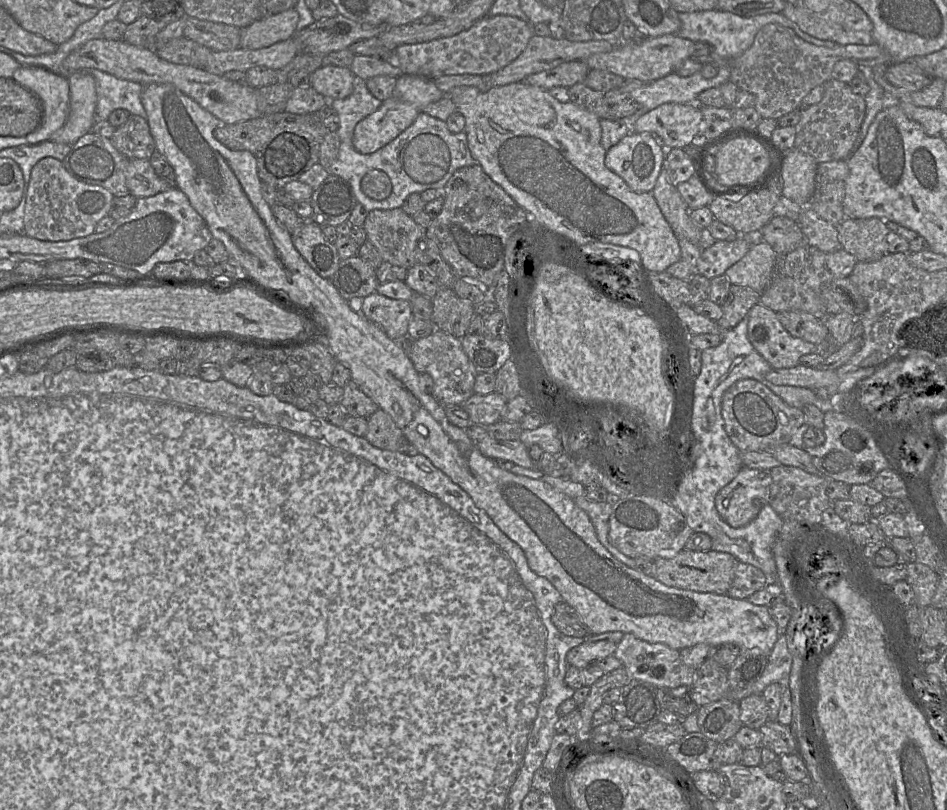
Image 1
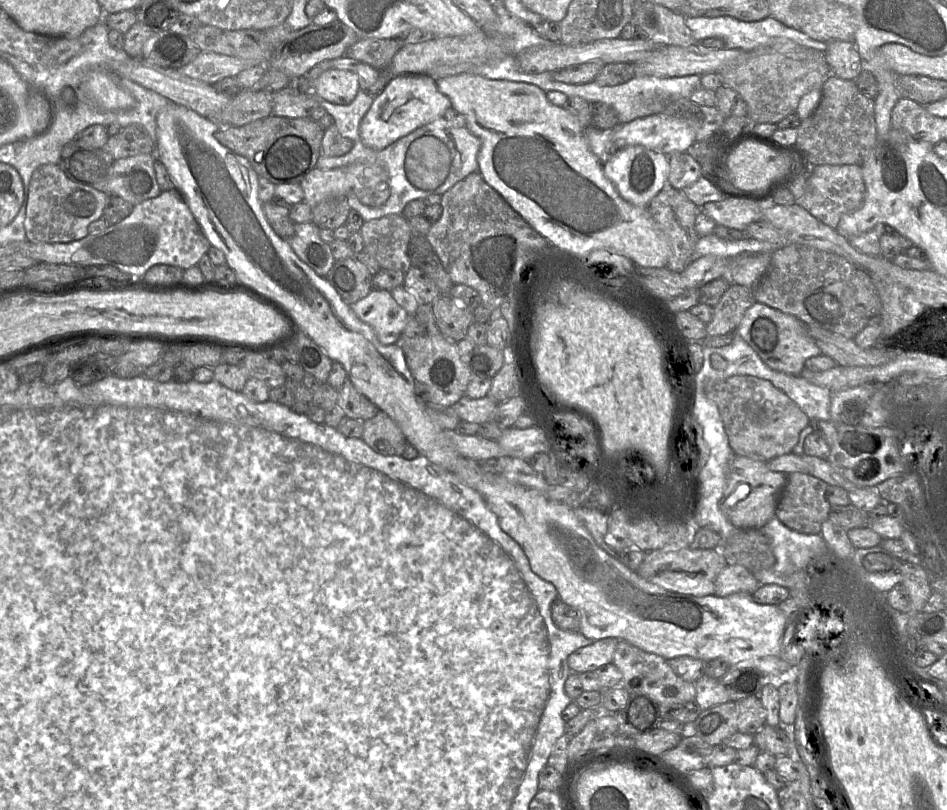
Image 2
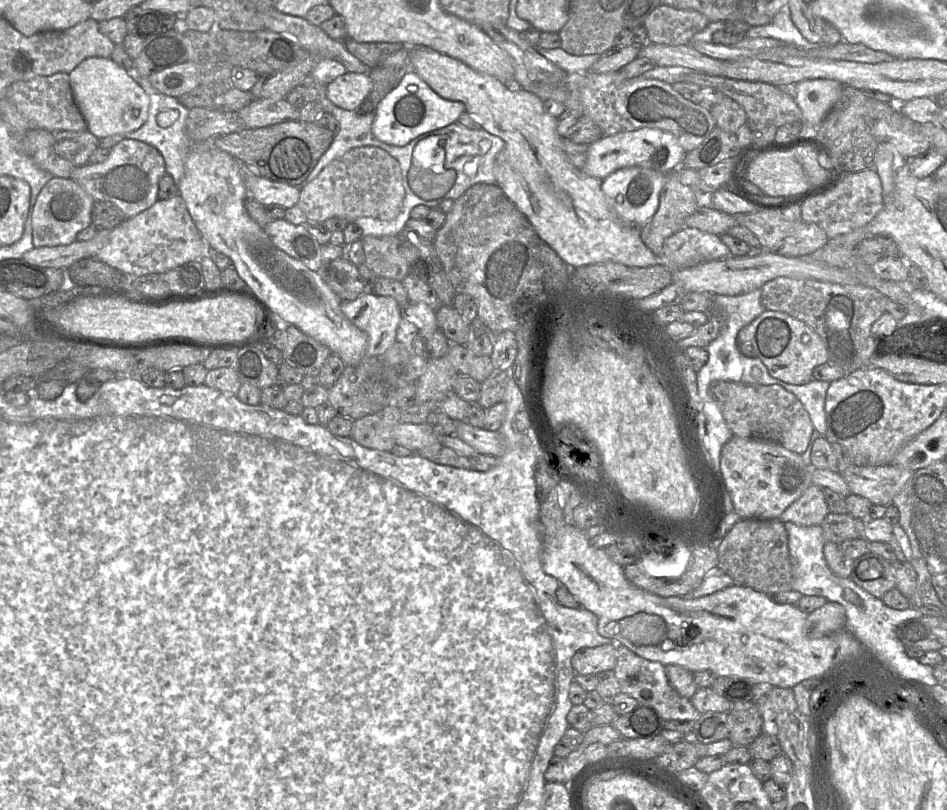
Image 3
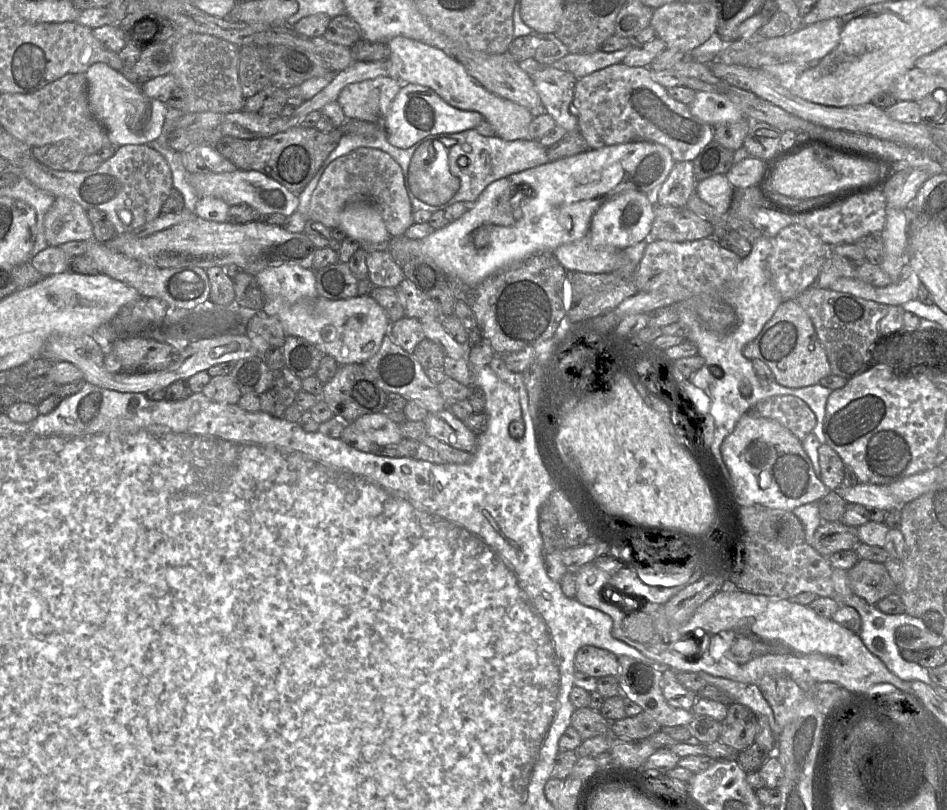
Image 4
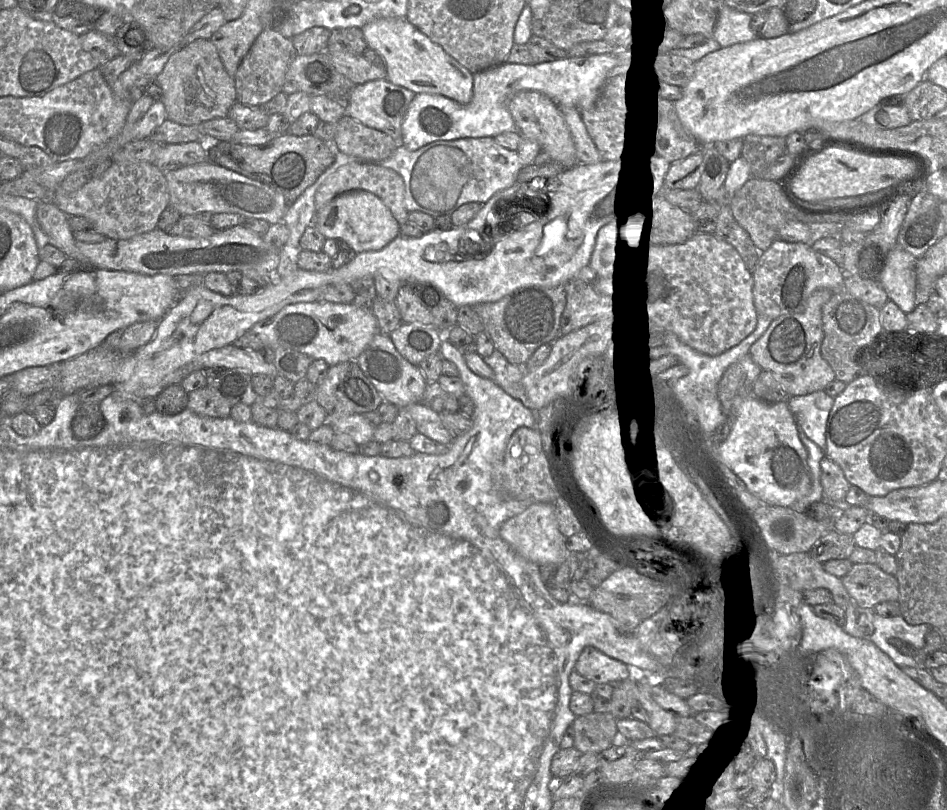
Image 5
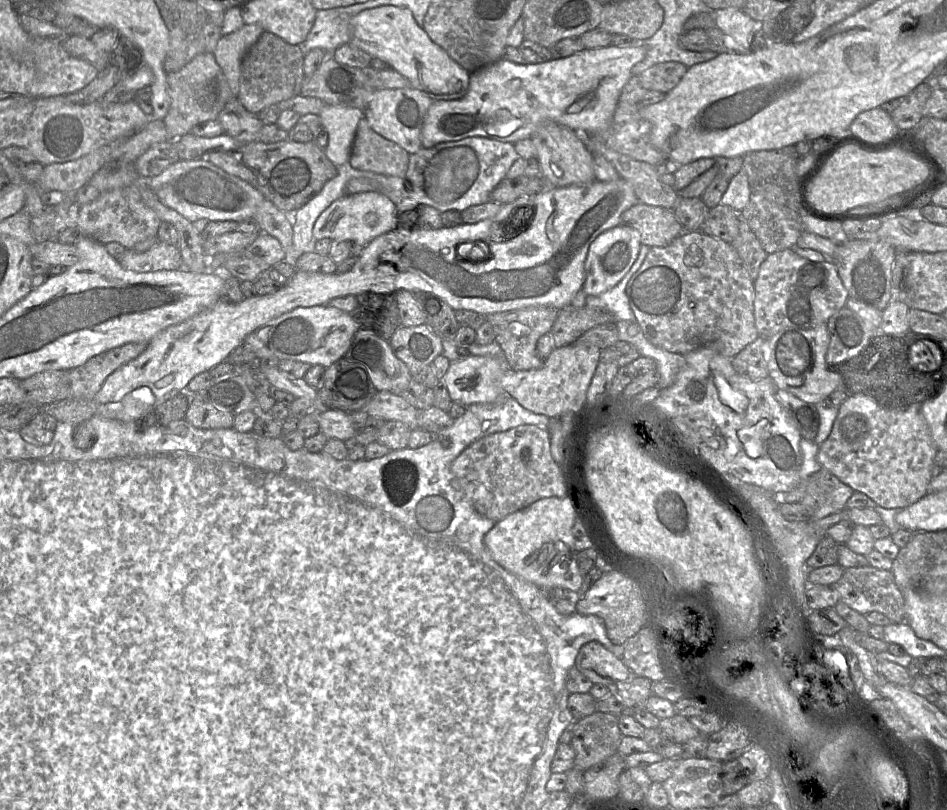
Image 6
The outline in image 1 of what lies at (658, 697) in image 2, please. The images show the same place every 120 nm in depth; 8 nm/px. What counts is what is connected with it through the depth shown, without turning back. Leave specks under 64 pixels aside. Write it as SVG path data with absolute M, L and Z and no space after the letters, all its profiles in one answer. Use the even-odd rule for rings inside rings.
M624 633L614 652L625 668L629 681L632 679L648 682L656 687L676 688L692 687L696 669L685 665L680 657L680 650L670 648L663 643L650 643L637 638L631 633Z

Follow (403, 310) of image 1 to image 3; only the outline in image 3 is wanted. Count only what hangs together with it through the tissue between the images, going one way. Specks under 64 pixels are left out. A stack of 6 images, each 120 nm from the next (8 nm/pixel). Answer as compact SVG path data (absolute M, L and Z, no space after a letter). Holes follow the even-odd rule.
M366 291L353 301L342 301L343 314L368 338L367 353L382 356L396 342L403 308L390 296Z

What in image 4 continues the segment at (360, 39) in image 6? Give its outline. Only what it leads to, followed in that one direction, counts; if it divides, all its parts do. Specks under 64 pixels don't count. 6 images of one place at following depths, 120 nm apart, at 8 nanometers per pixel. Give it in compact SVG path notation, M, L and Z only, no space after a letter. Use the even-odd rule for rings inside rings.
M396 36L387 41L390 60L393 64L392 78L401 83L427 86L448 104L460 110L476 111L496 130L497 136L506 141L528 139L528 128L534 119L533 113L513 101L488 91L472 77L465 67L444 51L418 40Z

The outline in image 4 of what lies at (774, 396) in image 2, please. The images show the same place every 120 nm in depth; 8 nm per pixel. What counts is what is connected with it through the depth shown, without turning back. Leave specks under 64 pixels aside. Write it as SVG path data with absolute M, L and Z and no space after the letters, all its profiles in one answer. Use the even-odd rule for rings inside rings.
M792 395L773 396L762 400L751 411L779 422L801 442L816 425L816 416L811 408L803 400Z

